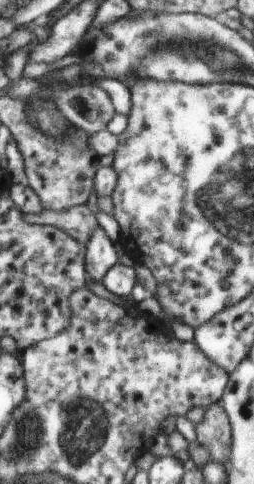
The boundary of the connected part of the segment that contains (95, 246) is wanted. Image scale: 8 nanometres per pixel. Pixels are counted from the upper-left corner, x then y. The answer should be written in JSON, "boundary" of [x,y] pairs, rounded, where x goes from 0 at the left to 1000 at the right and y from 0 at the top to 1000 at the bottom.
{"boundary":[[[374,467],[339,508],[346,510],[350,572],[398,585],[413,566],[465,541],[453,504],[429,494],[406,471]]]}

